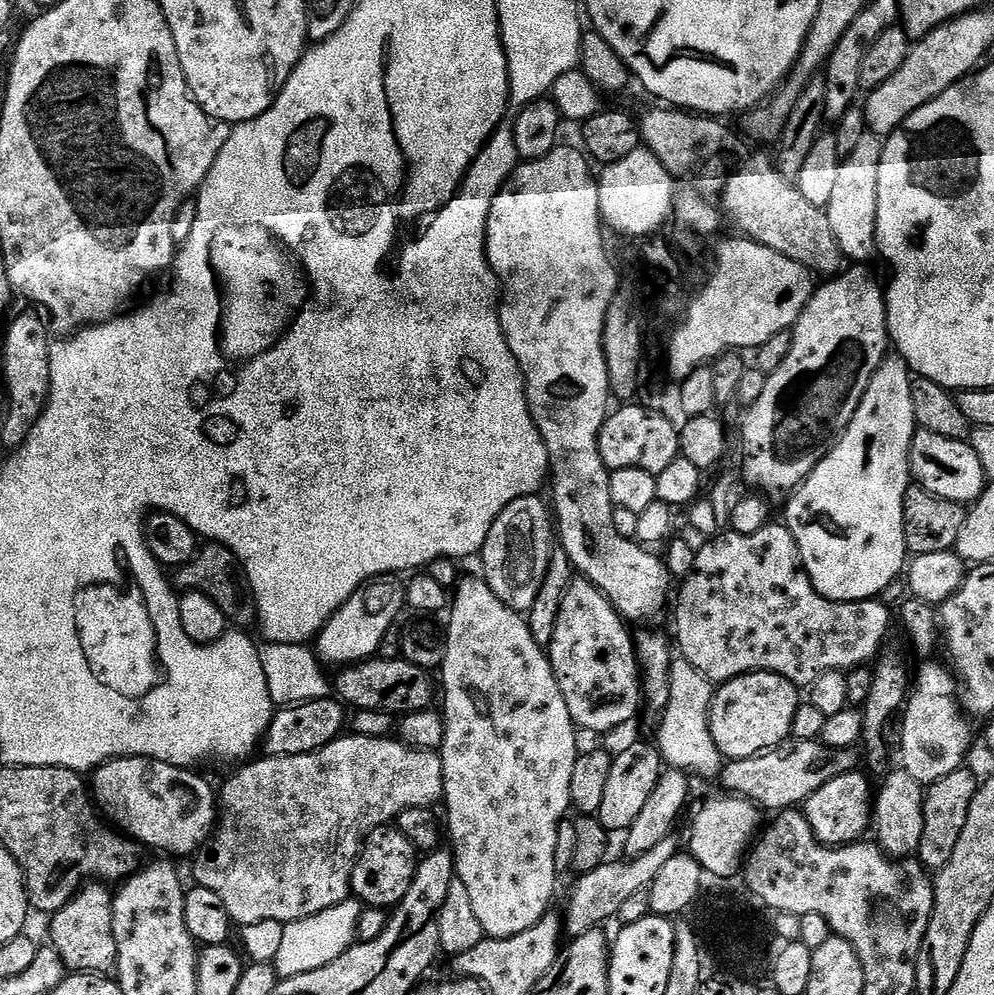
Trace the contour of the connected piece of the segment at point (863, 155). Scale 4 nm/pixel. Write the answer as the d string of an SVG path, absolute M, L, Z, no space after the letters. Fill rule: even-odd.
M865 133L854 151L843 159L840 165L837 184L833 189L825 212L845 259L854 264L868 264L877 255L877 208L878 171L881 165L883 139L872 133Z

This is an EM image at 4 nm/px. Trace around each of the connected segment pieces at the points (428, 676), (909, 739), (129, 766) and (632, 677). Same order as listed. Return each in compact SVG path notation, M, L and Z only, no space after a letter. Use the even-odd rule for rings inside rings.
M379 658L361 660L359 664L350 664L339 669L334 676L334 692L349 709L361 708L364 712L396 712L407 714L409 712L423 712L431 709L432 704L438 700L438 684L432 681L433 673L427 668L419 668L403 658L386 661Z
M941 664L921 666L920 677L917 680L915 677L914 687L899 721L900 760L904 763L901 764L903 771L908 772L910 778L914 778L914 782L921 786L938 782L938 778L946 778L946 774L965 767L964 759L972 748L972 728L964 721L965 713L958 703L958 681L955 675Z
M118 756L114 760L105 760L91 773L90 791L99 811L125 836L144 846L153 844L154 847L164 851L161 853L171 854L173 857L188 855L191 857L199 853L216 831L217 789L215 787L212 789L196 770L179 768L165 760L151 760L148 756Z
M573 579L562 598L558 626L546 651L577 729L612 732L630 723L642 708L640 666L636 662L634 636L627 627L624 617L599 588L589 580Z

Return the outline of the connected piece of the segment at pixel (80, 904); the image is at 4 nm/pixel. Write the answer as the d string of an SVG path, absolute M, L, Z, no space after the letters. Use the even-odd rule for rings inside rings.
M88 882L66 906L51 913L50 944L62 958L65 969L76 974L108 974L115 969L118 946L114 940L113 899L113 889L107 883Z

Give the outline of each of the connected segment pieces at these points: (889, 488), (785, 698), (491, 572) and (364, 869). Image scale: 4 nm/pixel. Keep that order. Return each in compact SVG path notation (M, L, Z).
M889 354L874 370L870 386L840 440L814 466L803 484L787 497L783 523L798 542L804 568L814 590L828 600L871 600L879 597L906 568L909 550L904 544L904 499L910 487L910 450L918 430L911 401L914 373L898 354Z
M747 672L744 676L719 685L712 697L708 721L714 746L718 746L725 761L759 756L761 752L769 752L770 749L785 743L793 735L792 727L795 726L796 715L800 712L800 692L801 689L797 685L773 672Z
M539 495L523 496L510 502L510 506L506 506L506 510L502 510L502 514L498 514L494 526L490 526L490 534L482 549L482 557L484 556L482 580L483 583L490 586L490 590L494 590L494 594L502 602L538 598L538 590L548 573L554 551L554 516L549 505L547 503L544 505L540 499Z
M395 826L375 828L364 840L360 857L352 867L351 895L359 900L361 905L369 908L395 909L397 904L406 898L410 890L410 882L414 882L418 853L416 847Z

